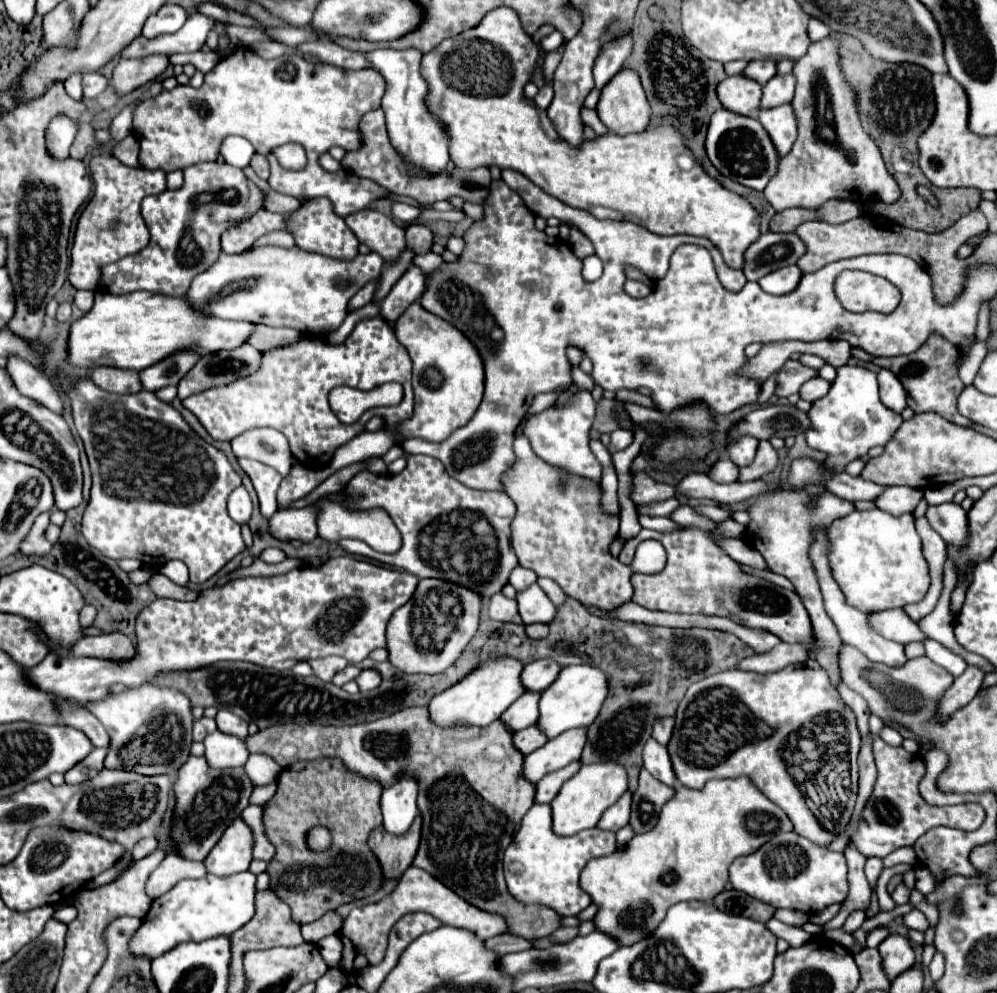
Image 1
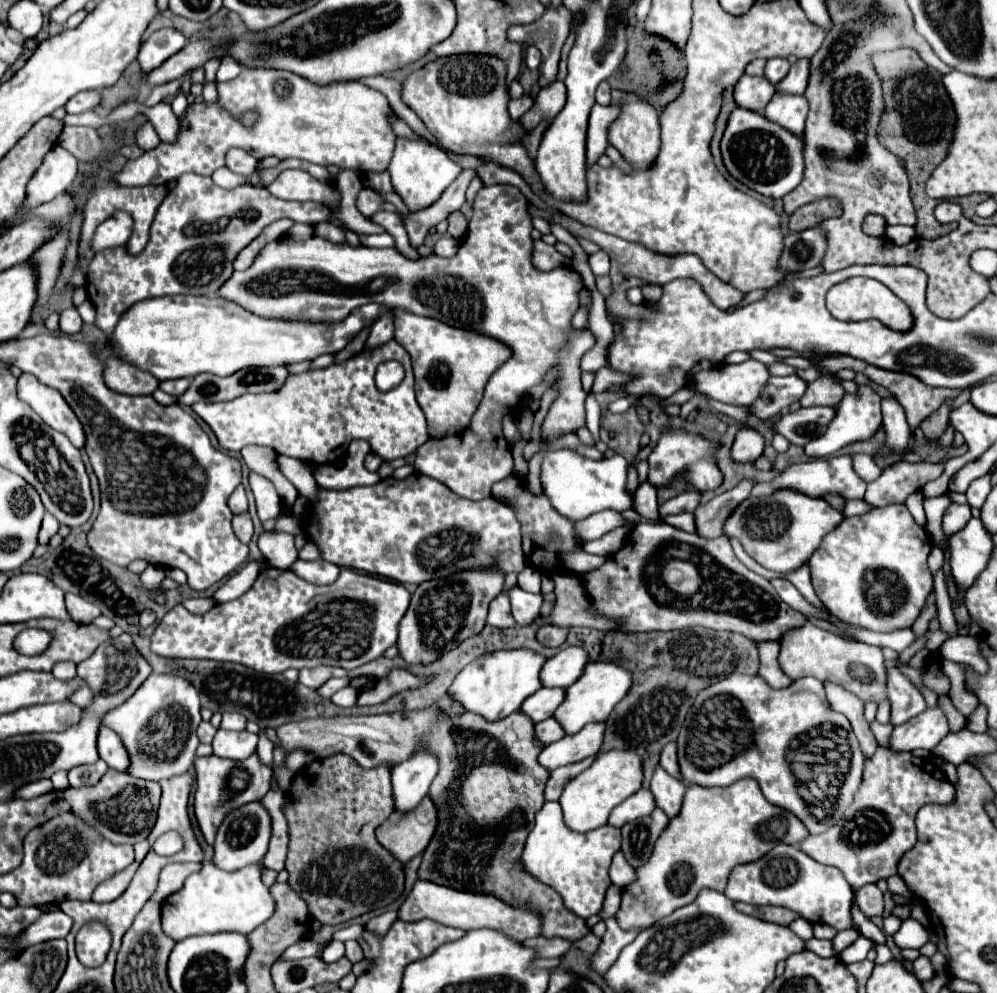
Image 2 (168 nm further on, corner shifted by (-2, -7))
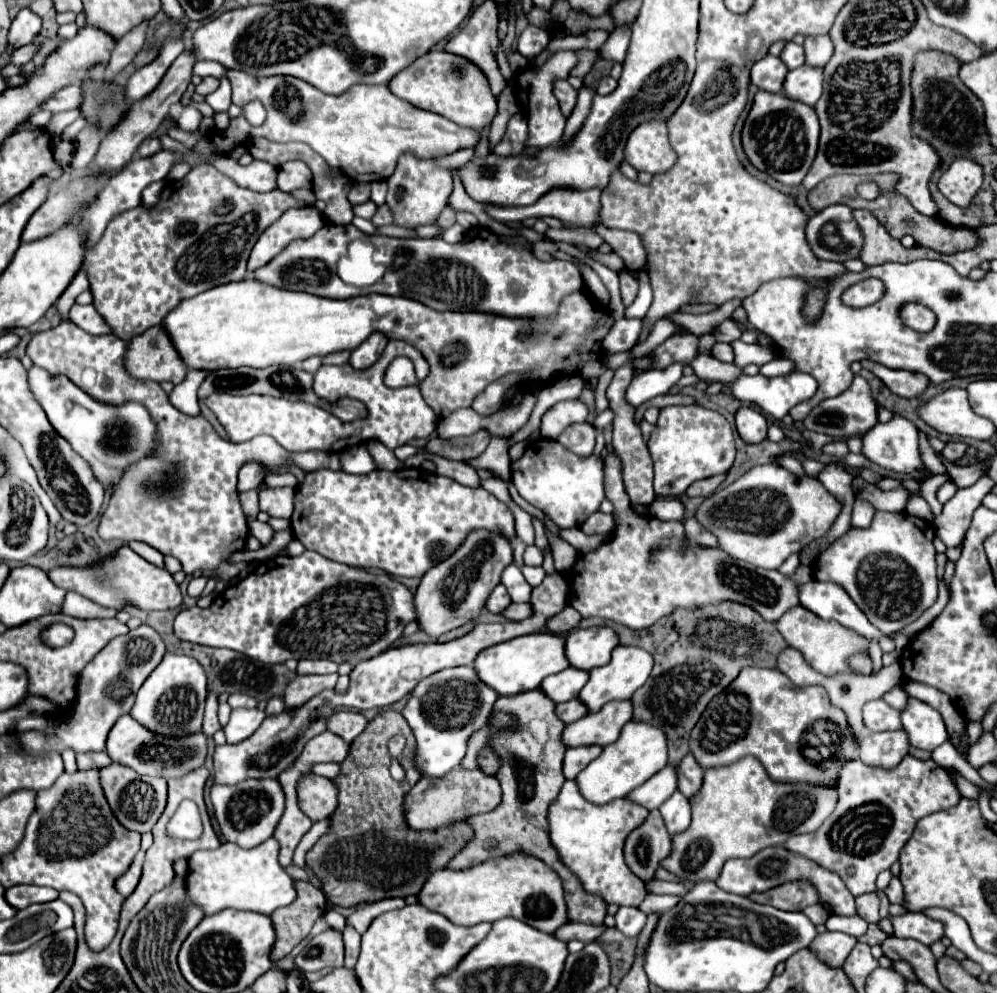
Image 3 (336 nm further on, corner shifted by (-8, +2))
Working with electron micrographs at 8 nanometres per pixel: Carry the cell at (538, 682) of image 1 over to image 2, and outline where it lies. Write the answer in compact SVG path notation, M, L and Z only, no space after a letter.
M567 647L561 649L555 657L547 659L541 671L541 681L545 687L569 687L581 675L585 665L589 663L589 653L581 647Z

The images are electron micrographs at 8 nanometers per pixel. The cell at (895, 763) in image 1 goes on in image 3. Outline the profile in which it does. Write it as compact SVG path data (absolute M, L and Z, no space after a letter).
M907 754L895 768L889 768L889 770L871 768L871 766L863 764L861 760L851 760L843 768L843 774L839 780L839 802L837 802L835 810L831 812L831 816L821 824L819 830L811 832L811 834L791 836L785 842L785 848L791 848L791 852L799 852L819 864L825 864L825 868L839 872L839 876L843 876L843 882L853 892L853 896L859 896L863 892L875 892L875 880L877 880L879 872L889 870L891 864L895 864L899 860L899 852L911 838L919 818L933 814L937 810L953 808L953 806L957 806L959 798L961 798L961 794L959 794L955 782L951 780L949 772L933 760L919 760L911 754Z

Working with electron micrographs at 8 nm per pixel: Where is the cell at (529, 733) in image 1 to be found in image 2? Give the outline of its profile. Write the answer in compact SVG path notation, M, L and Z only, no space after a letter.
M549 717L541 723L535 725L535 733L537 733L537 739L543 743L543 745L549 745L553 741L559 741L561 737L565 737L565 731L561 729L561 725L557 723L555 717Z

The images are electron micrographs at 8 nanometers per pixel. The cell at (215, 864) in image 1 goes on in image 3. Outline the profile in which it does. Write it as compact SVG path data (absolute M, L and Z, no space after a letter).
M243 780L235 786L215 786L211 788L211 802L223 838L241 848L255 848L271 838L285 806L277 780Z

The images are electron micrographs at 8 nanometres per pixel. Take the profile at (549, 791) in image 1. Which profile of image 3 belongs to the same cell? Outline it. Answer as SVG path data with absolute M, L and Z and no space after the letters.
M601 746L569 748L565 752L565 758L563 758L563 776L565 776L565 780L573 780L599 754L601 754Z

